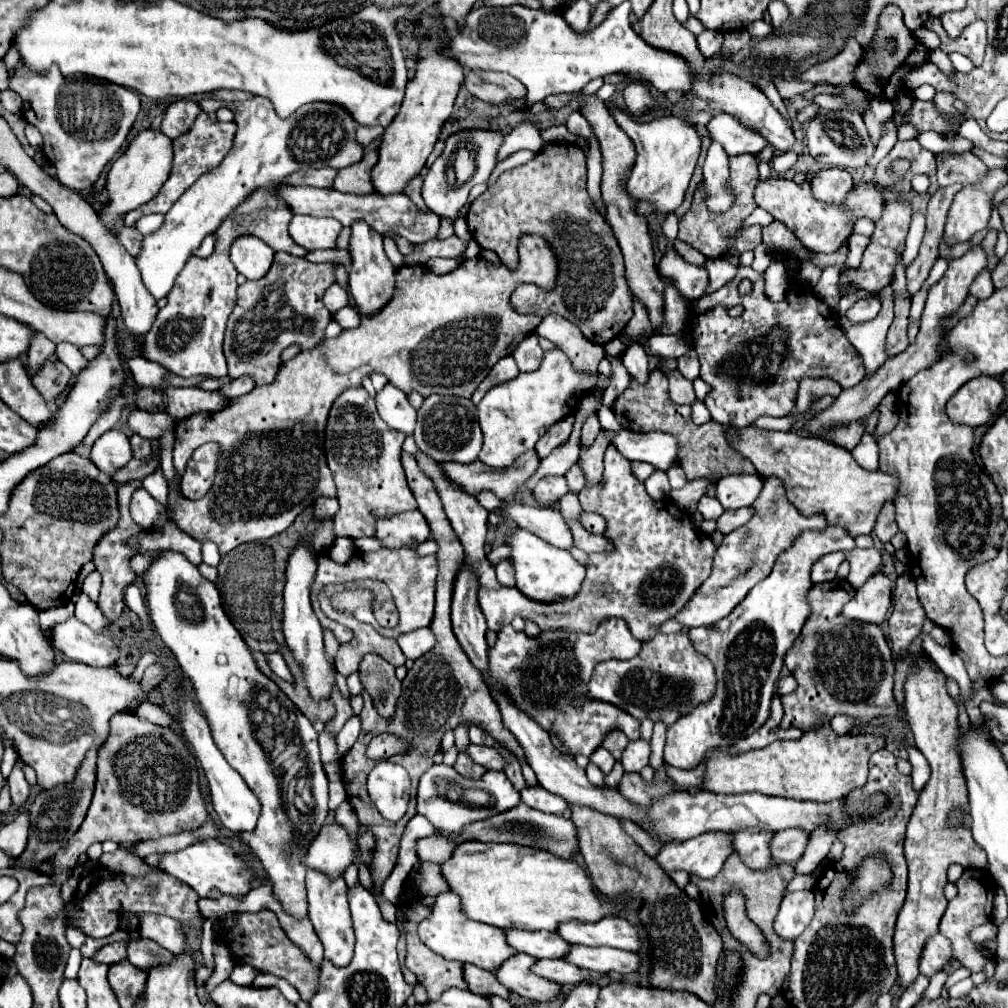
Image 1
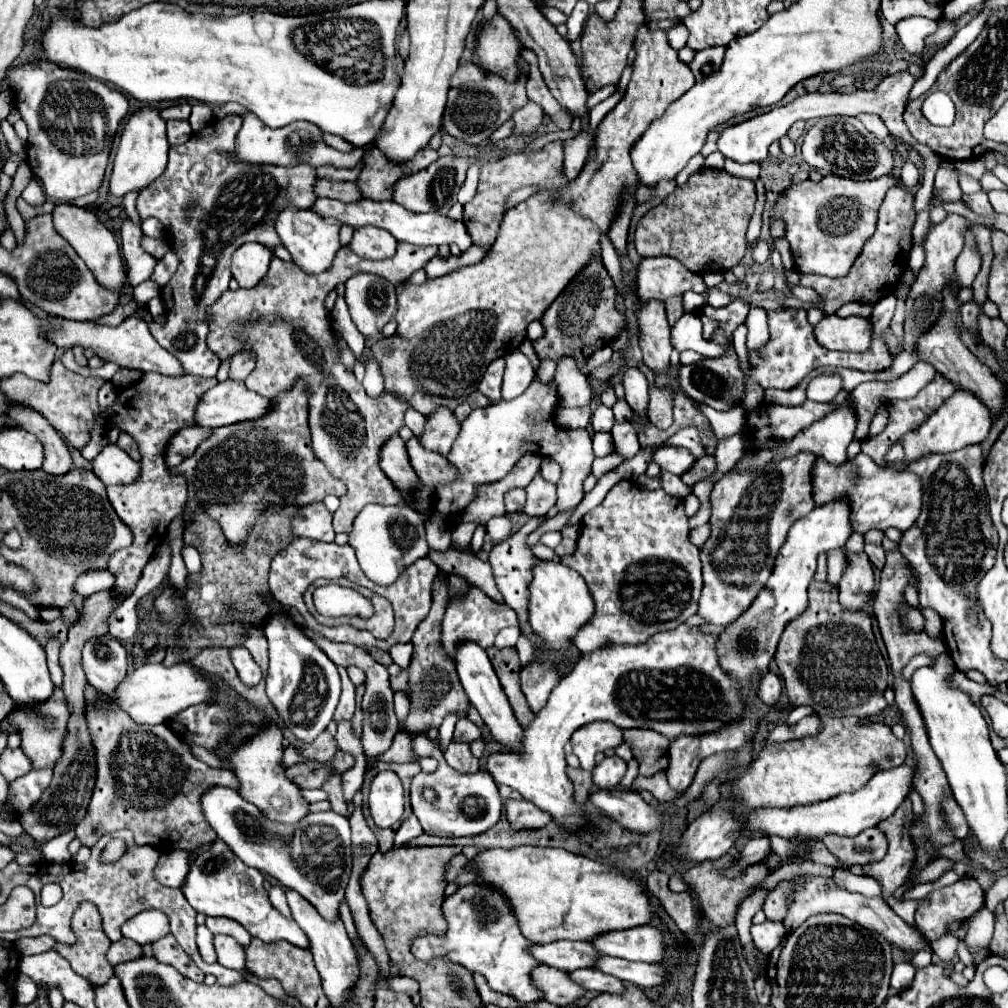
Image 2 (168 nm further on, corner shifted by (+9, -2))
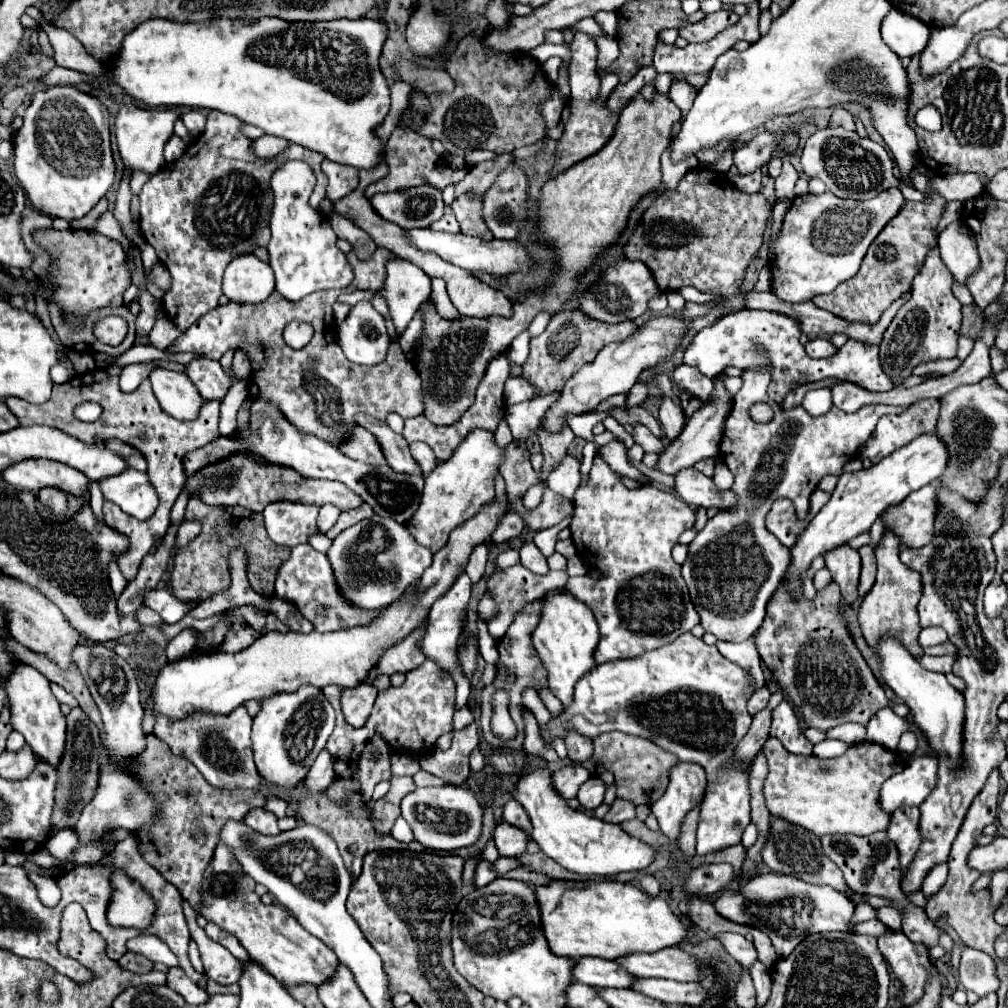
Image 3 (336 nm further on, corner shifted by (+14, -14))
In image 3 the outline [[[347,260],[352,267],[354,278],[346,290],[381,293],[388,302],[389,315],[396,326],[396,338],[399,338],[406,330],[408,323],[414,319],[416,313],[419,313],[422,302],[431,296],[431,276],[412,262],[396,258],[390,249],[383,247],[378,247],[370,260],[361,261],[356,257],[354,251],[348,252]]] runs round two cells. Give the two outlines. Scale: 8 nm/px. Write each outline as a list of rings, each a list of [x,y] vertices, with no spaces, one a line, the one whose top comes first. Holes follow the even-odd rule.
[[[378,247],[372,258],[361,261],[356,257],[354,251],[348,252],[347,260],[352,267],[353,280],[348,285],[347,291],[367,291],[381,293],[386,280],[386,266],[390,259],[395,259],[396,255],[390,249]]]
[[[401,258],[390,259],[386,266],[386,280],[381,294],[388,302],[389,315],[396,326],[396,338],[406,330],[408,323],[419,313],[419,307],[431,296],[431,276],[428,276],[419,266]]]

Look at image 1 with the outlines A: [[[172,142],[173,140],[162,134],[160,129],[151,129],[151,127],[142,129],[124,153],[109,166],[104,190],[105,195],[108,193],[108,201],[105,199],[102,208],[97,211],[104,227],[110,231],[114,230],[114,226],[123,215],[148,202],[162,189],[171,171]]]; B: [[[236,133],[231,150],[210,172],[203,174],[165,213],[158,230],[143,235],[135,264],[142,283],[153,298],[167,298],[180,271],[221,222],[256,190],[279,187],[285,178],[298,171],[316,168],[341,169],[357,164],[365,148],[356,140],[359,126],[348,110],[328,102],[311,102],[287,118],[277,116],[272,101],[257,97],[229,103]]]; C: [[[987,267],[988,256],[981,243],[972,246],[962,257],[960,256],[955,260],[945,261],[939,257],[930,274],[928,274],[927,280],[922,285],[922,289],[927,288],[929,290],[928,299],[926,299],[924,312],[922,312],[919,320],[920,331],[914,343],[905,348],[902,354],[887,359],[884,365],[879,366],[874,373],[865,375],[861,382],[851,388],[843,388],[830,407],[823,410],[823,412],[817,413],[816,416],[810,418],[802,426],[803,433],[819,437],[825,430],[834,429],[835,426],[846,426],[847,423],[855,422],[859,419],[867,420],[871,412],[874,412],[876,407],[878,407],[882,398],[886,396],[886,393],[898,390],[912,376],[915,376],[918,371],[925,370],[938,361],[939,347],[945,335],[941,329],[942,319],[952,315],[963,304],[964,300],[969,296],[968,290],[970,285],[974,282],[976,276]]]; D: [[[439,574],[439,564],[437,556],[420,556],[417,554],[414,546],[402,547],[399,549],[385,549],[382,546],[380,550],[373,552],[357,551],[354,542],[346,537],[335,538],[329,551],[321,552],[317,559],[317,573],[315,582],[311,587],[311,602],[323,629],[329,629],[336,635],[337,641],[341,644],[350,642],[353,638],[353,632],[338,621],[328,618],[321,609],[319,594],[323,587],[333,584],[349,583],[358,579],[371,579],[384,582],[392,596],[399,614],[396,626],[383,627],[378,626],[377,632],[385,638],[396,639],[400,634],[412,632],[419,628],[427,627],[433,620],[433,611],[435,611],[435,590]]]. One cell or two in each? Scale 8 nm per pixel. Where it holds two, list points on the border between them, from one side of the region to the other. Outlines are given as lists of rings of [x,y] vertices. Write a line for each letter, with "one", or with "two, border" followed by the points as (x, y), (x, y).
A: one
B: one
C: two, border (949, 261), (945, 272), (929, 289)
D: two, border (357, 551), (348, 562), (341, 564), (325, 552)

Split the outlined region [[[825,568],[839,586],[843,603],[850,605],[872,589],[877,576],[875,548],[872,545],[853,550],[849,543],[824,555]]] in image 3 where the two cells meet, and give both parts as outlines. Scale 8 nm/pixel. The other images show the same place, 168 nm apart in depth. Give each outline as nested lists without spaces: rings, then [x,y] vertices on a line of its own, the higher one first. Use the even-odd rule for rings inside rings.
[[[849,543],[824,555],[825,568],[831,573],[832,582],[839,586],[843,603],[850,605],[859,597],[861,559]]]
[[[872,545],[862,546],[857,552],[861,559],[859,596],[862,597],[874,586],[877,576],[877,561],[875,548]]]

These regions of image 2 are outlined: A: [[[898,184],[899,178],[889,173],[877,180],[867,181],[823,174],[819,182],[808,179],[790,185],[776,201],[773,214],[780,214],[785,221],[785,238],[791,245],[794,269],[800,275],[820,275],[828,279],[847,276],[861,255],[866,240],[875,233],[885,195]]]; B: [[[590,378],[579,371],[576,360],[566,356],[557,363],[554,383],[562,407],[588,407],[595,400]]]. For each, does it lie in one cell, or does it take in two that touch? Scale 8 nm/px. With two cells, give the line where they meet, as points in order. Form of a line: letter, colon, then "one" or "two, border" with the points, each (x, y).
A: one
B: one

